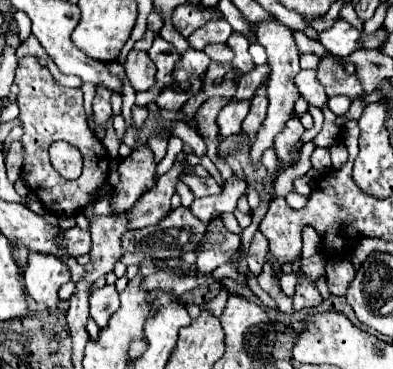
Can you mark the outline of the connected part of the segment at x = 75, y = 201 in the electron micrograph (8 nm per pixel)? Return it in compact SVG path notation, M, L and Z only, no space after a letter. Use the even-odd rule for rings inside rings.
M26 56L18 62L16 84L20 86L20 94L16 102L20 106L20 120L24 128L22 144L26 150L22 178L28 184L28 188L40 196L40 200L46 204L46 208L52 214L72 216L82 206L90 204L90 194L96 192L96 188L108 180L108 170L110 170L110 158L104 144L88 128L82 90L64 88L62 84L58 84L54 76L48 72L48 68L42 68L34 56ZM56 140L66 140L82 152L84 172L78 180L66 180L52 168L48 158L48 148Z

